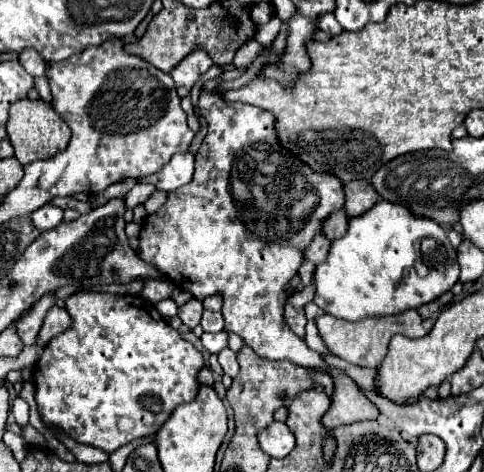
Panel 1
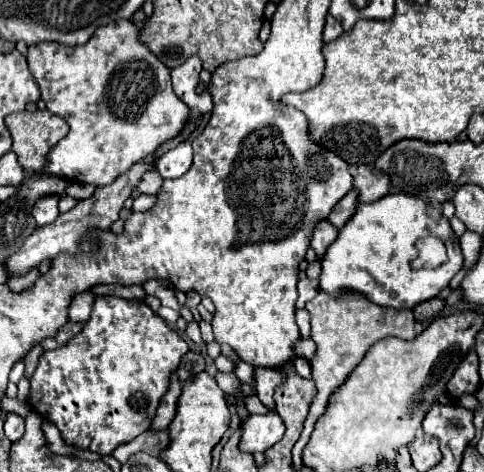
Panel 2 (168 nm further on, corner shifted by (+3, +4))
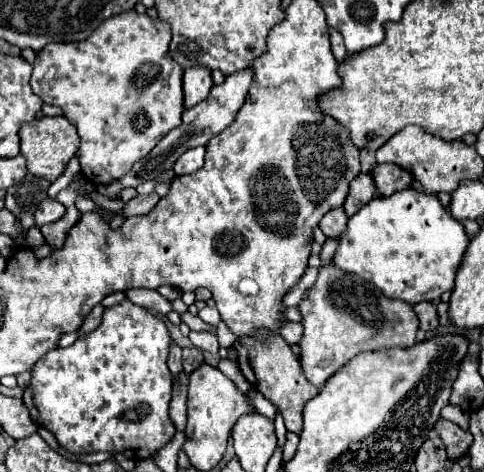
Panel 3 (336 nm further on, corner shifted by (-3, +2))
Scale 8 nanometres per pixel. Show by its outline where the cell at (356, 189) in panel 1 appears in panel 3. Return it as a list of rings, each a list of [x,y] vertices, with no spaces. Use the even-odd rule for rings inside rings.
[[[384,163],[384,165],[376,165],[372,169],[372,177],[376,183],[376,189],[380,195],[388,197],[396,191],[402,191],[406,187],[412,185],[412,175],[408,173],[408,183],[406,183],[406,171],[402,167],[396,167],[392,163]]]

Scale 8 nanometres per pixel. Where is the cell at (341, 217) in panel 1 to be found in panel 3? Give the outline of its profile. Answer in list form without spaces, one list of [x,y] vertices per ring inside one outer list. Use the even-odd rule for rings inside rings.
[[[360,173],[352,183],[350,183],[350,191],[344,203],[344,209],[348,213],[348,217],[352,217],[354,213],[358,213],[358,209],[362,205],[366,205],[372,197],[376,195],[376,185],[370,173]]]

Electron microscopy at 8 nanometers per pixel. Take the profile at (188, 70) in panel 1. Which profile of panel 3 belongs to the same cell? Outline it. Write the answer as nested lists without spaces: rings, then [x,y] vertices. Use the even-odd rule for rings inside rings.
[[[188,67],[184,69],[184,107],[194,107],[204,101],[212,89],[208,67]]]

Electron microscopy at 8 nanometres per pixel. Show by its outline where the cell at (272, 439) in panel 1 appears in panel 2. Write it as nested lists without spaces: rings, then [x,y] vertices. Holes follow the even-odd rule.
[[[276,413],[266,415],[250,415],[244,425],[244,433],[240,439],[240,451],[256,453],[270,449],[278,439],[284,437],[284,421]]]

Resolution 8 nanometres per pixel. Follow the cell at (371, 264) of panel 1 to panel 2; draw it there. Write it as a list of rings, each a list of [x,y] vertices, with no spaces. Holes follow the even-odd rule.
[[[396,193],[384,195],[374,203],[360,203],[356,207],[356,213],[338,231],[338,239],[322,257],[320,289],[330,293],[330,297],[340,297],[340,293],[356,291],[382,307],[412,309],[446,289],[460,269],[462,251],[458,237],[450,229],[450,223],[442,211],[422,201],[420,197]],[[426,235],[436,235],[446,243],[448,261],[436,269],[412,269],[412,261],[416,259],[414,243]]]

